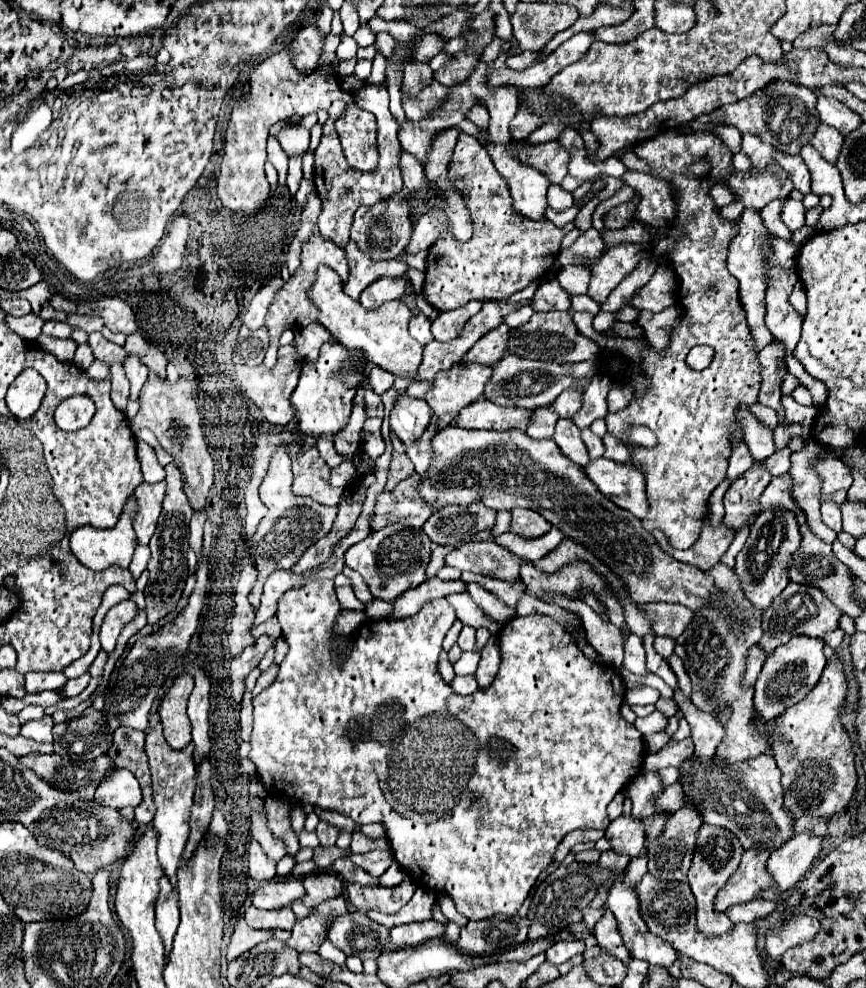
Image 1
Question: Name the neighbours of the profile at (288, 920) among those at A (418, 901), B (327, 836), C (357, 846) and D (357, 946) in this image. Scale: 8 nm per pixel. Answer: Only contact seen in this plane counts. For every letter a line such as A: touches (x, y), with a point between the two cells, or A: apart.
A: apart
B: apart
C: apart
D: apart

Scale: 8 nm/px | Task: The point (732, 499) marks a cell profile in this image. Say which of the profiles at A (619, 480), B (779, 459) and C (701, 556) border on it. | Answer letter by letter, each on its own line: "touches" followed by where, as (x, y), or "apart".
A: apart
B: touches (766, 468)
C: touches (728, 526)

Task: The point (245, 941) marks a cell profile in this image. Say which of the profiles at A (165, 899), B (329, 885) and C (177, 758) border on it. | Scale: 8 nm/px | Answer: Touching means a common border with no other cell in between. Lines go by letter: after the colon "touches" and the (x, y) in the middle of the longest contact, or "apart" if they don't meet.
A: apart
B: apart
C: apart

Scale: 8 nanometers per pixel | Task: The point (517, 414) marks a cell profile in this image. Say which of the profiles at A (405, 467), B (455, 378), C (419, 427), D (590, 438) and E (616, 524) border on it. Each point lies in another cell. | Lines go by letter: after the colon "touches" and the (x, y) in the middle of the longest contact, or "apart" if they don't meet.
A: apart
B: touches (466, 407)
C: apart
D: apart
E: touches (488, 429)

